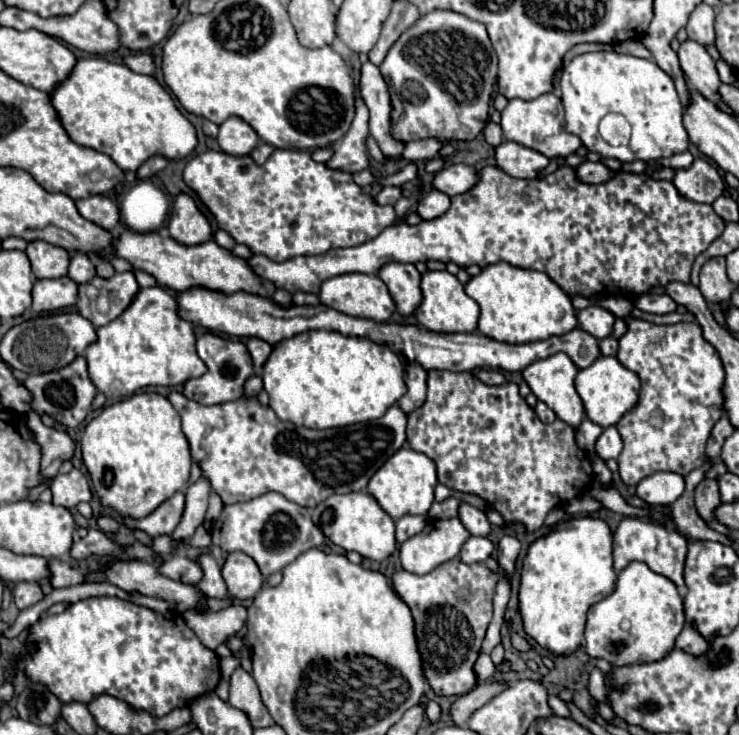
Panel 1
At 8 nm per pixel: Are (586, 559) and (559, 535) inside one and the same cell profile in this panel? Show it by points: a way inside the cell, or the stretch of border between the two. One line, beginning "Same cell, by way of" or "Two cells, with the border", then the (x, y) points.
Same cell, by way of (571, 550)

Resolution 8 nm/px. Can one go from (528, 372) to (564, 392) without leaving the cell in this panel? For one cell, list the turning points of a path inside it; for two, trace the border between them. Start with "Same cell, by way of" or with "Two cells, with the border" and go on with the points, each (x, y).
Same cell, by way of (542, 366)

